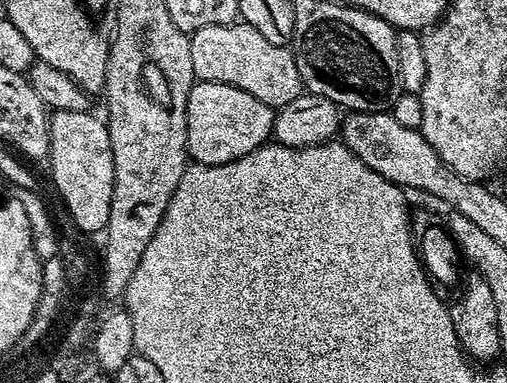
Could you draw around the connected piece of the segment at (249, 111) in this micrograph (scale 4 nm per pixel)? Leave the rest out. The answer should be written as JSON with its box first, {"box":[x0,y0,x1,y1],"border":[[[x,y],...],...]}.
{"box":[186,81,275,165],"border":[[[198,81],[188,95],[186,108],[186,151],[191,162],[199,165],[232,163],[271,140],[275,110],[260,103],[256,95],[240,91],[228,83]]]}

